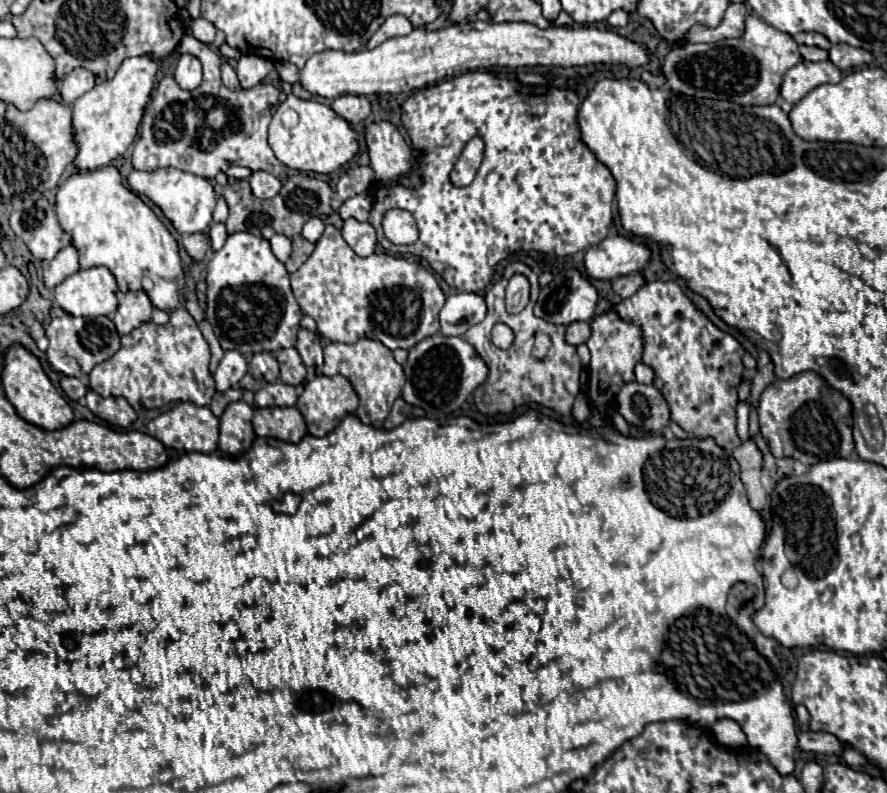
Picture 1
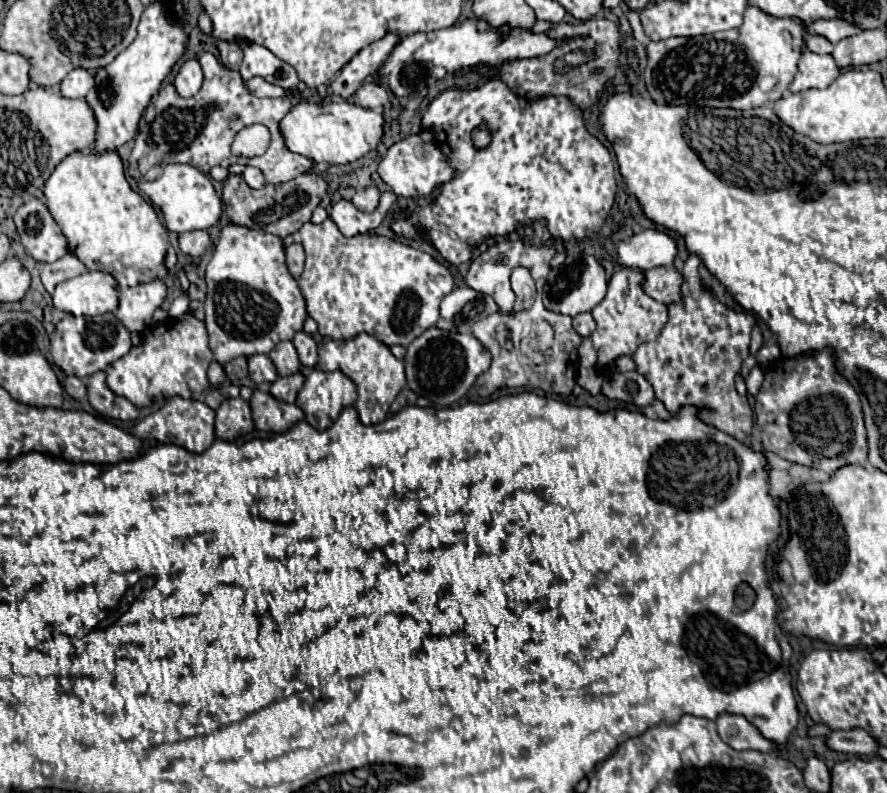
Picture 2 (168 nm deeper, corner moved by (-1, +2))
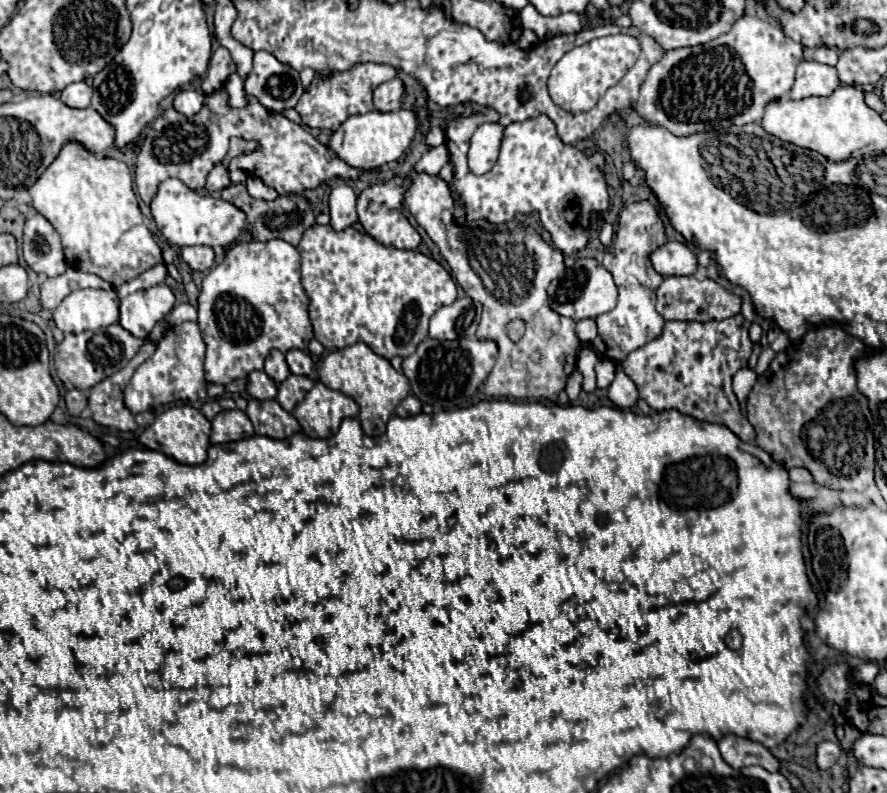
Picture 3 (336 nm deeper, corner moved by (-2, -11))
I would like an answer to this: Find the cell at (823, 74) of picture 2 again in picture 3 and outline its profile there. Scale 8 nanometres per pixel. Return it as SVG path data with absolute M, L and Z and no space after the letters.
M803 60L797 66L795 84L789 92L793 100L801 100L803 96L829 96L839 86L837 70L827 64L819 64L813 60Z

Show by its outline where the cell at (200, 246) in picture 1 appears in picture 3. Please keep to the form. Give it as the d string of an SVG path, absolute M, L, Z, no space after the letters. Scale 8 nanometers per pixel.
M185 246L181 248L181 258L191 270L207 272L213 266L213 248L209 246Z

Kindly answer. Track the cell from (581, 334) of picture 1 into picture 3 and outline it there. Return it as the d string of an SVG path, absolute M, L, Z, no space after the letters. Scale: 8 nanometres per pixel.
M593 318L579 320L579 322L575 324L575 334L577 334L579 340L585 342L585 344L593 342L595 336L597 336L597 324L595 324L595 320L593 320Z

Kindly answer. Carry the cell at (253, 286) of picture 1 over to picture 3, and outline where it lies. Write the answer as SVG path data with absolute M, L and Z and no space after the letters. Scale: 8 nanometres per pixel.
M251 240L251 242L237 242L225 256L225 260L221 264L217 264L205 278L203 278L203 286L201 286L201 294L199 294L199 330L201 330L201 338L207 346L207 354L205 354L205 380L211 382L211 384L229 384L237 378L245 378L249 372L253 370L263 370L263 360L267 358L269 350L277 348L281 352L289 352L289 350L307 350L307 344L309 340L313 338L313 328L311 328L311 322L309 322L309 298L301 286L301 276L299 276L299 252L295 246L287 244L285 240L267 240L267 242L257 242L257 240Z

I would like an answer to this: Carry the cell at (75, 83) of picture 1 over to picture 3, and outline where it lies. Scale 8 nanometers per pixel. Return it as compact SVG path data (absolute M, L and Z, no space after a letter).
M75 82L61 92L61 100L71 108L87 108L91 104L91 94L91 86L87 86L85 82Z

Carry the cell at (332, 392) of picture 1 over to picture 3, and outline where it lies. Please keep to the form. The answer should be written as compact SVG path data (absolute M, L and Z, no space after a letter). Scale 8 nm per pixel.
M317 382L293 410L303 434L309 438L331 438L339 430L343 418L355 418L357 414L359 406L353 398L331 390L321 382Z

